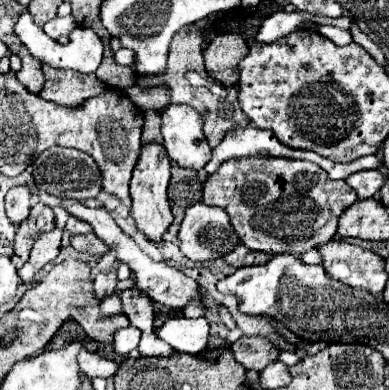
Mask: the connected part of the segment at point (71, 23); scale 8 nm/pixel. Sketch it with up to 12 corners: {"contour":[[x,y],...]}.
{"contour":[[56,16],[44,24],[44,32],[58,40],[78,24],[72,16]]}

